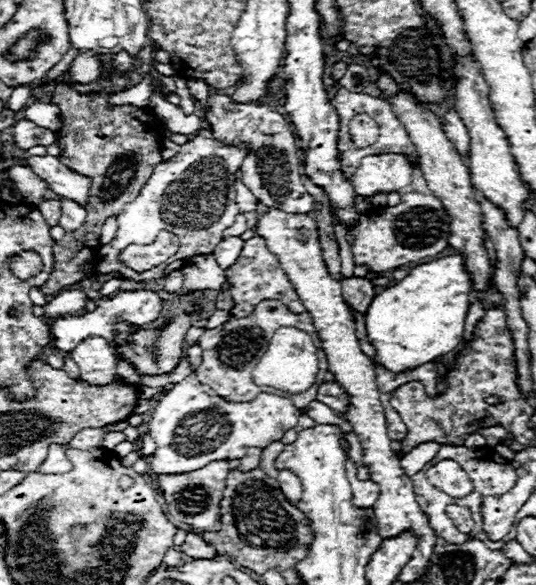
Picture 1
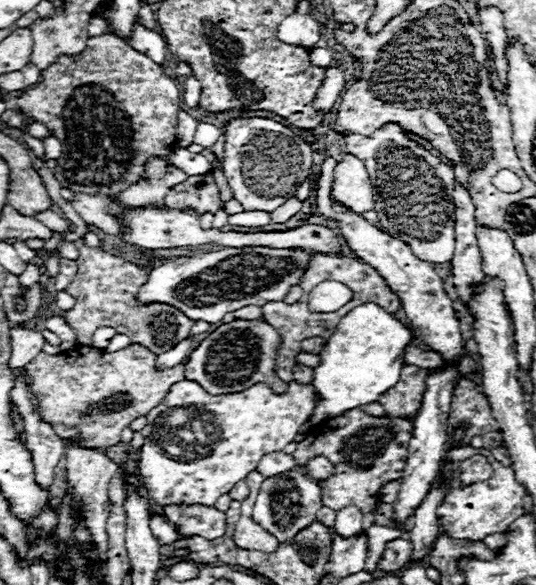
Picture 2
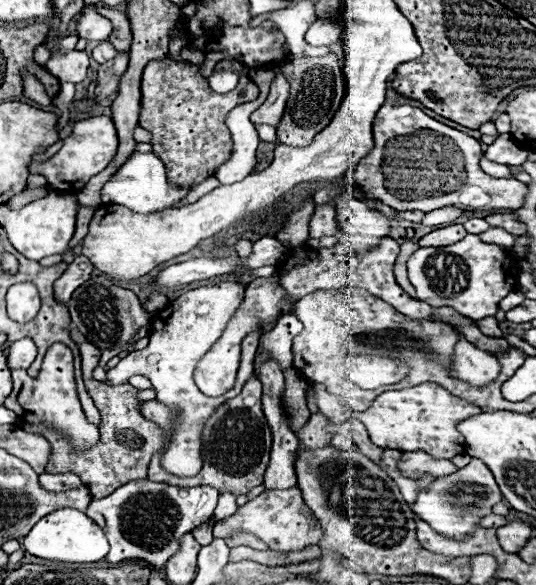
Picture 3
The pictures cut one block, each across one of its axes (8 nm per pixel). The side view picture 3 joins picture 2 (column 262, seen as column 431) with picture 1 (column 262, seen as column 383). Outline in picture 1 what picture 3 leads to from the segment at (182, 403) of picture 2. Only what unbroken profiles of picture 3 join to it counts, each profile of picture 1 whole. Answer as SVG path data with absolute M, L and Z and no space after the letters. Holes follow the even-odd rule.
M190 374L156 402L152 418L146 424L150 438L156 442L156 452L150 456L150 470L156 474L180 474L204 468L212 460L242 458L248 448L266 448L282 440L286 430L296 426L300 414L288 398L274 394L258 394L252 402L226 402ZM208 410L210 416L198 416Z

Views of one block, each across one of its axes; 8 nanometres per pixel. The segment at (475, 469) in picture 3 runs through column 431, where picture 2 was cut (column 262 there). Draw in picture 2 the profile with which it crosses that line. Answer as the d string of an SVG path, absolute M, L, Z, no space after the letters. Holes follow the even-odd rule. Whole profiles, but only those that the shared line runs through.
M284 472L280 476L264 480L252 516L278 540L290 540L300 528L306 528L316 520L316 512L320 508L322 508L322 488L302 472Z

